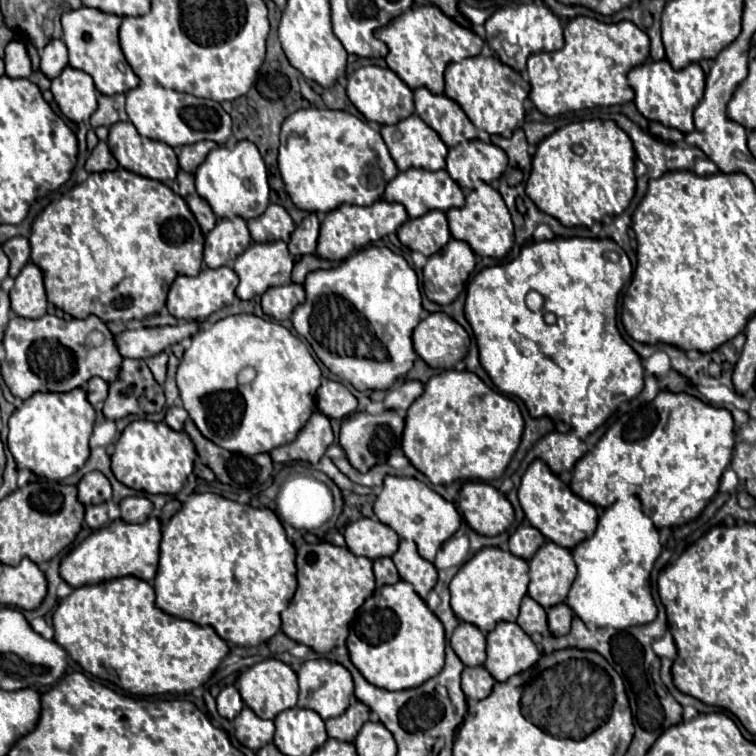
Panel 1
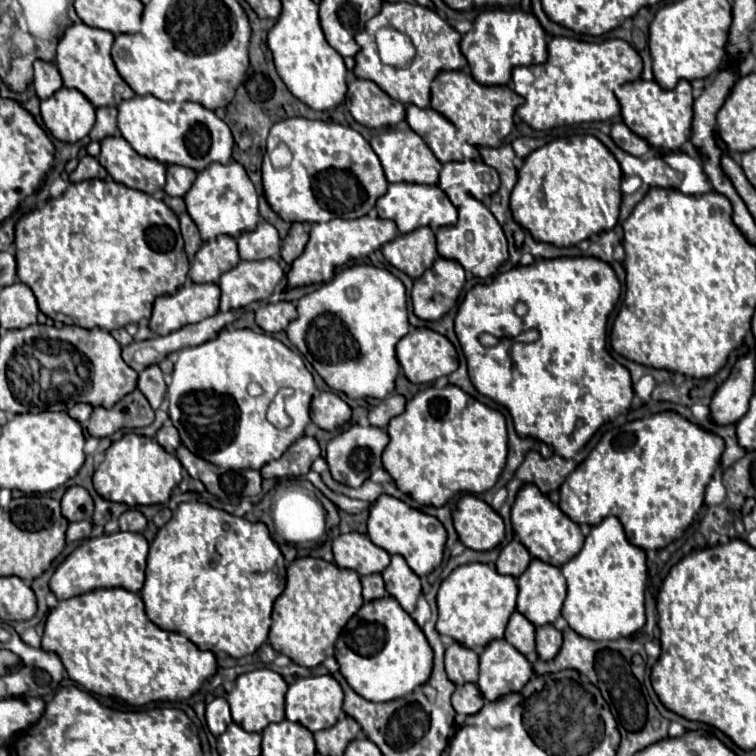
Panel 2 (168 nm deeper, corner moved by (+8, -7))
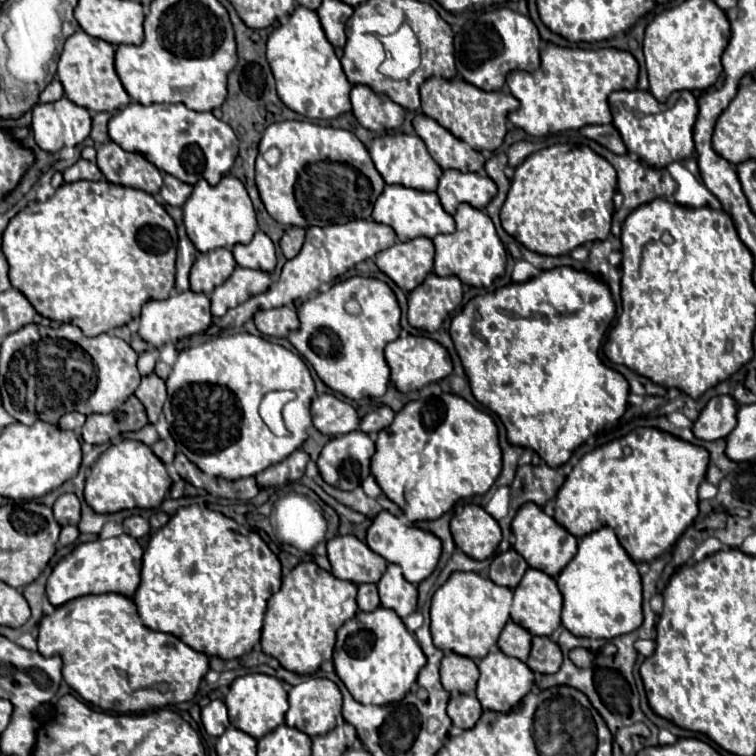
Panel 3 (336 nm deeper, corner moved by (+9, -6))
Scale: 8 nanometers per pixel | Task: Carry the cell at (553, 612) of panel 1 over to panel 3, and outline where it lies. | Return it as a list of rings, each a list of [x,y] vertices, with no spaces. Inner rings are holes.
[[[533,637],[533,647],[531,647],[531,655],[527,661],[527,667],[535,673],[557,673],[559,665],[561,665],[561,649],[557,643],[553,643],[549,637]]]

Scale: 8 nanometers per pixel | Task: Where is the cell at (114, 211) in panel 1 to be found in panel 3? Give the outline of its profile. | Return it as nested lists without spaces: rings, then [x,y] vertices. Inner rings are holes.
[[[105,179],[101,181],[75,181],[75,183],[63,183],[53,197],[39,203],[29,203],[25,209],[21,209],[7,225],[3,233],[3,255],[9,263],[9,279],[15,289],[19,289],[29,303],[35,307],[35,311],[47,319],[59,321],[59,323],[73,323],[77,325],[87,337],[95,337],[107,331],[113,331],[115,327],[127,325],[131,319],[139,317],[141,307],[151,299],[167,299],[173,293],[175,287],[175,249],[177,249],[177,229],[173,219],[167,215],[167,211],[145,191],[121,187],[115,183],[109,183]]]

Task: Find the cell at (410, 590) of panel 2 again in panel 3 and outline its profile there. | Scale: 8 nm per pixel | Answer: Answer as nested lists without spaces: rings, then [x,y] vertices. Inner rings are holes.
[[[387,565],[385,575],[377,583],[381,605],[387,609],[393,609],[401,619],[411,615],[417,607],[417,587],[411,585],[399,565]]]

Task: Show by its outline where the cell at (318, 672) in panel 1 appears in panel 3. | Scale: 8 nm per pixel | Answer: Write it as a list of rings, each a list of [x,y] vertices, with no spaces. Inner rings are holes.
[[[311,677],[289,691],[289,711],[285,715],[285,723],[313,737],[331,731],[339,713],[339,687],[329,679]]]

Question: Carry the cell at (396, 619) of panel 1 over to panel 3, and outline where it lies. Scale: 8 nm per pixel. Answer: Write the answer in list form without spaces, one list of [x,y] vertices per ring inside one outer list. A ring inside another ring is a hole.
[[[385,607],[371,613],[359,611],[337,633],[333,651],[335,673],[345,683],[355,701],[363,705],[387,705],[401,701],[417,681],[421,667],[427,663],[417,639],[407,631],[401,617]]]

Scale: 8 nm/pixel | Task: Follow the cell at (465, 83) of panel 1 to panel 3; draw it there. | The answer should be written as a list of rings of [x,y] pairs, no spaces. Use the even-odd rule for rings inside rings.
[[[429,77],[421,85],[421,111],[475,151],[495,151],[503,143],[507,133],[507,113],[517,107],[519,101],[513,95],[505,91],[481,91],[463,79]]]

